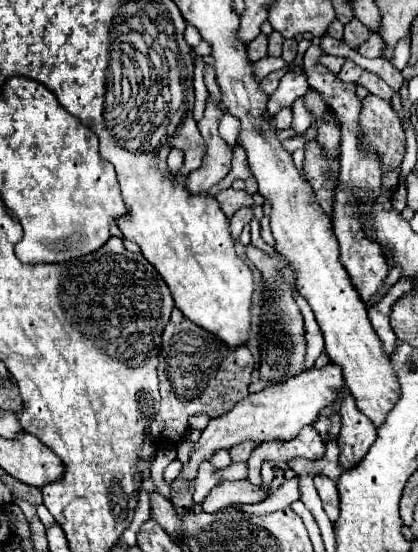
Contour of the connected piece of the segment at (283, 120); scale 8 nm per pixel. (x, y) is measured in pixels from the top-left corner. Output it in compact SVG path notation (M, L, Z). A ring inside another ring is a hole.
M283 107L275 113L275 127L277 129L291 127L291 121L293 121L293 109L291 107Z

